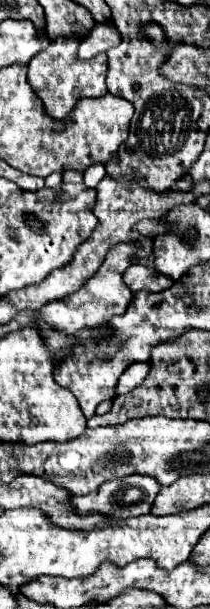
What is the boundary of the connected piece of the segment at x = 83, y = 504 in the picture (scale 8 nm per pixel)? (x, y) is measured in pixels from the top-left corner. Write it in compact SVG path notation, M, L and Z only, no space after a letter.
M129 475L125 479L111 479L109 483L103 483L97 491L93 491L89 495L81 495L81 497L73 495L69 501L77 509L77 515L101 513L107 517L127 519L127 517L139 517L139 515L149 513L149 507L153 505L153 499L159 489L161 489L161 485L155 479L149 479L145 475Z

